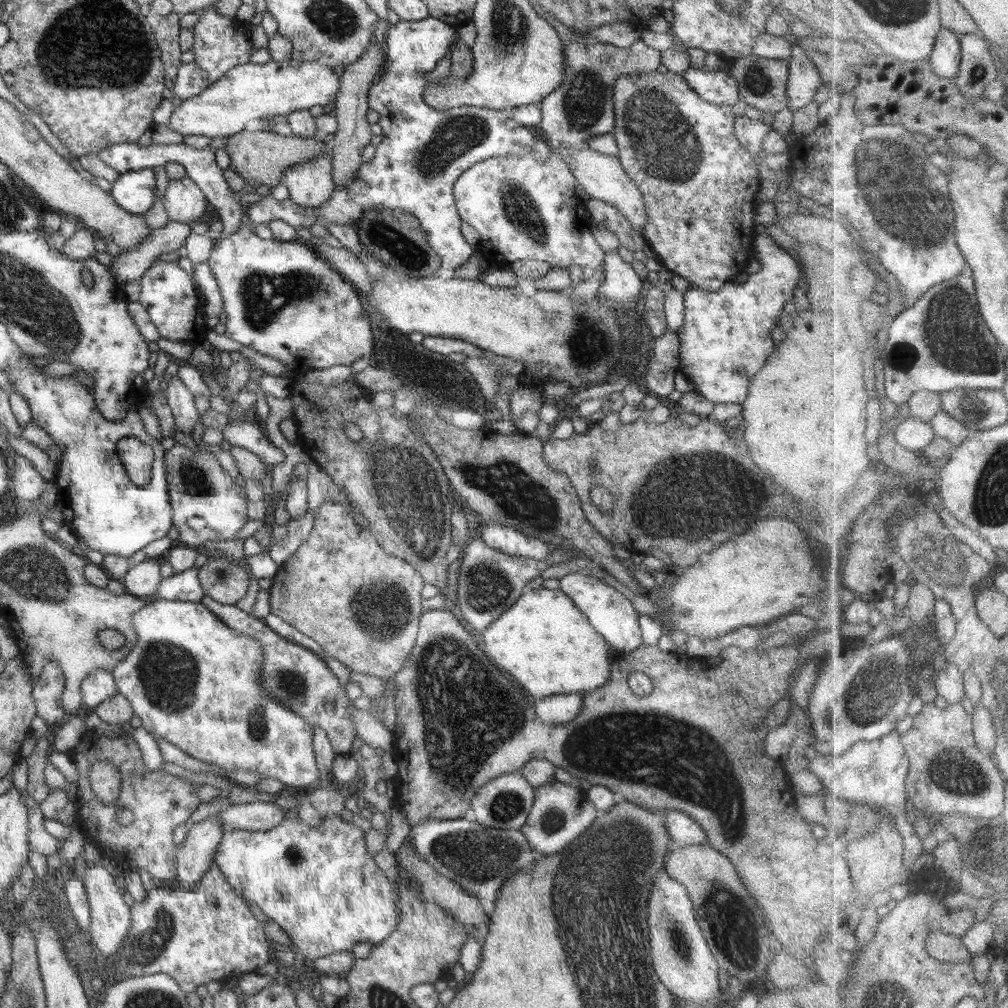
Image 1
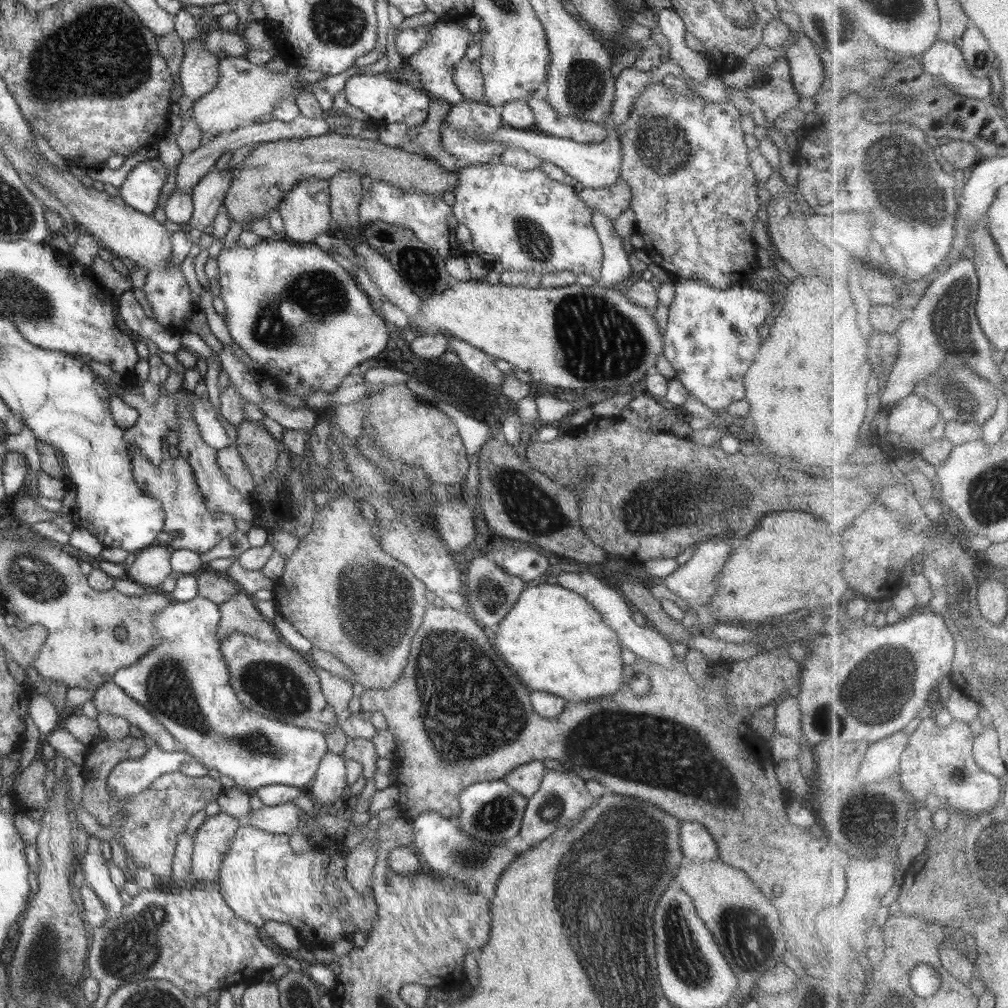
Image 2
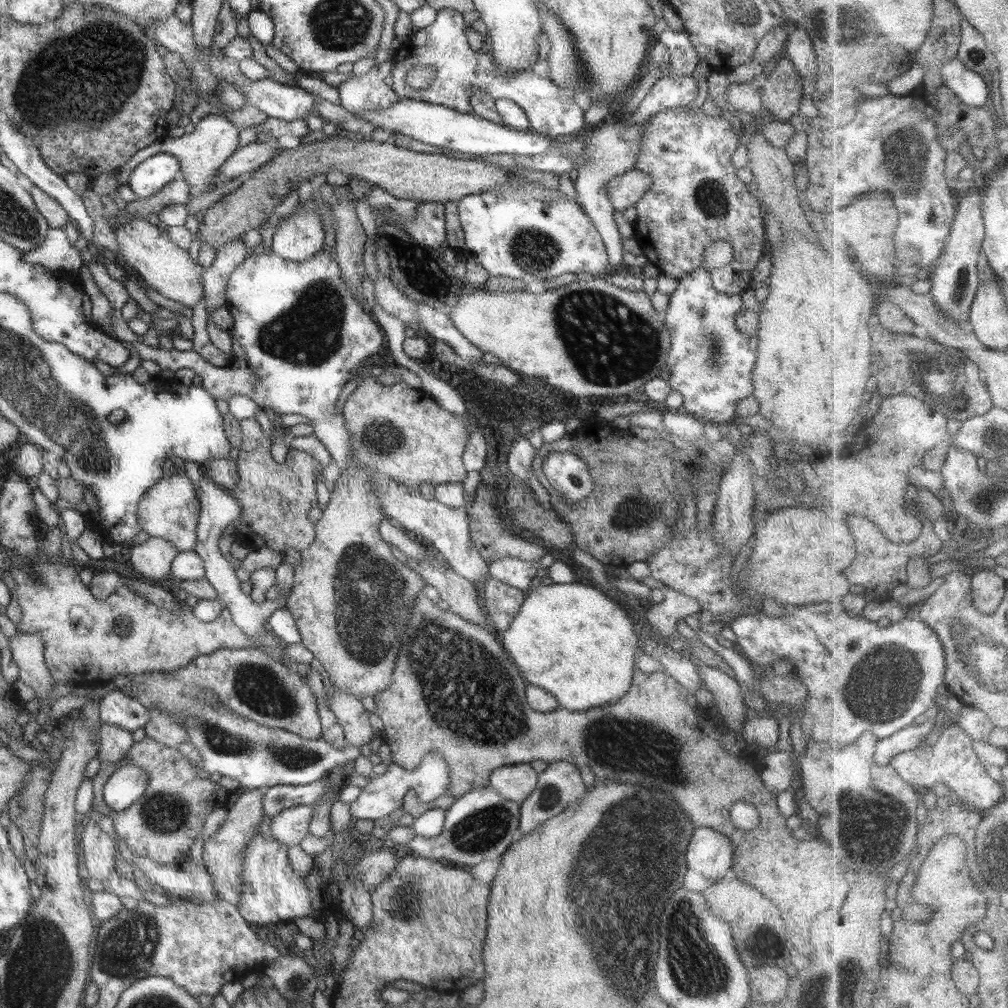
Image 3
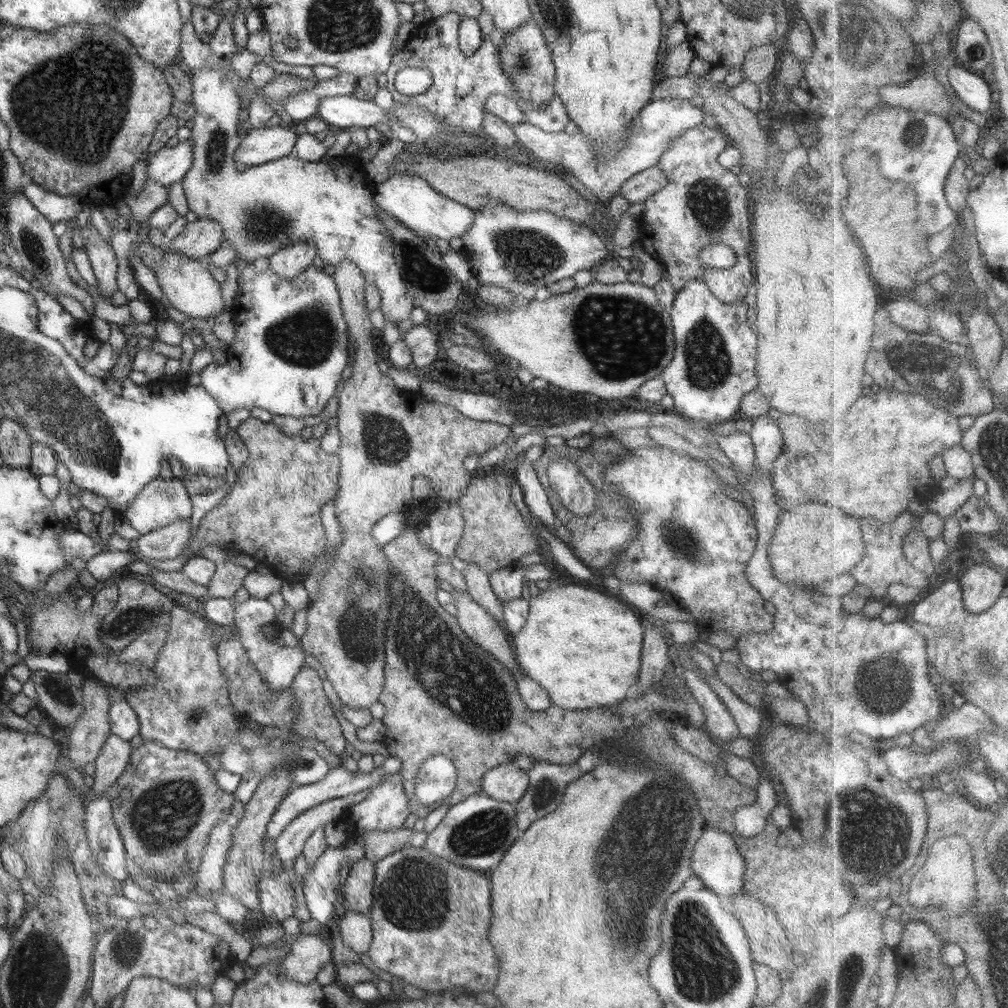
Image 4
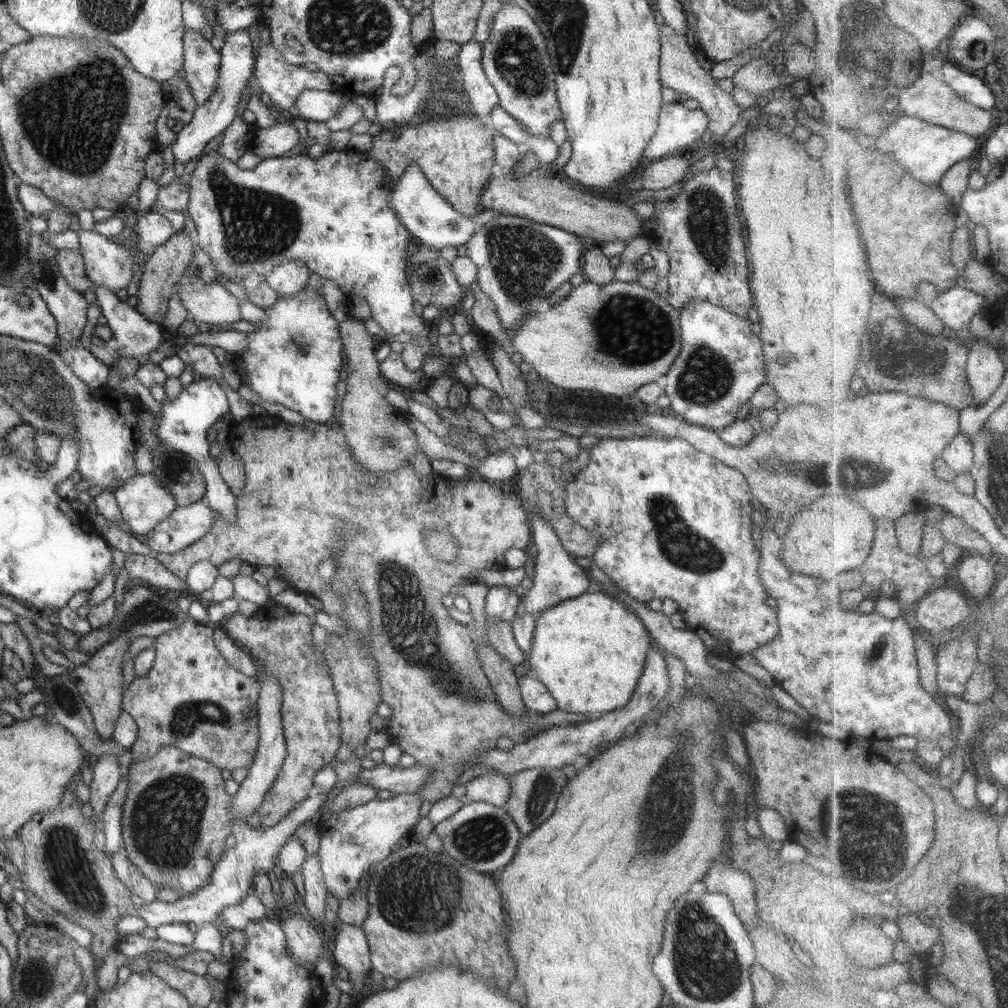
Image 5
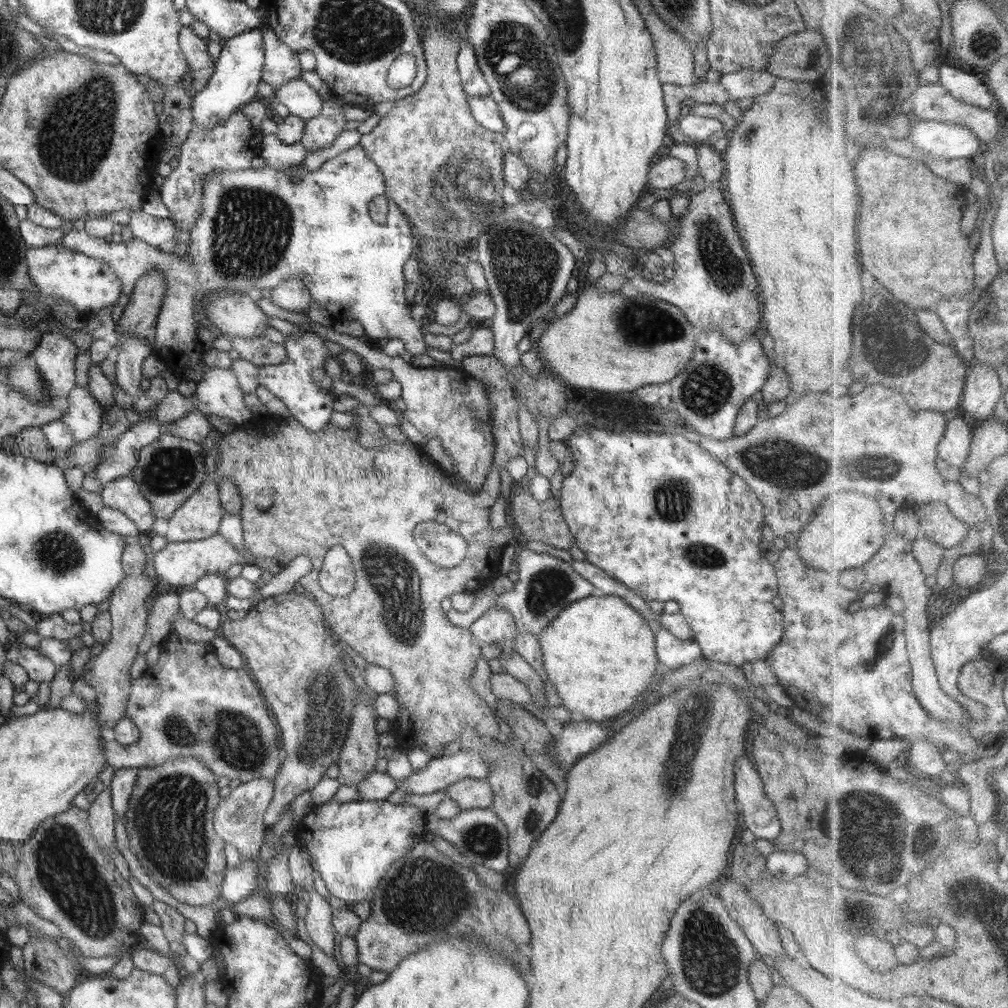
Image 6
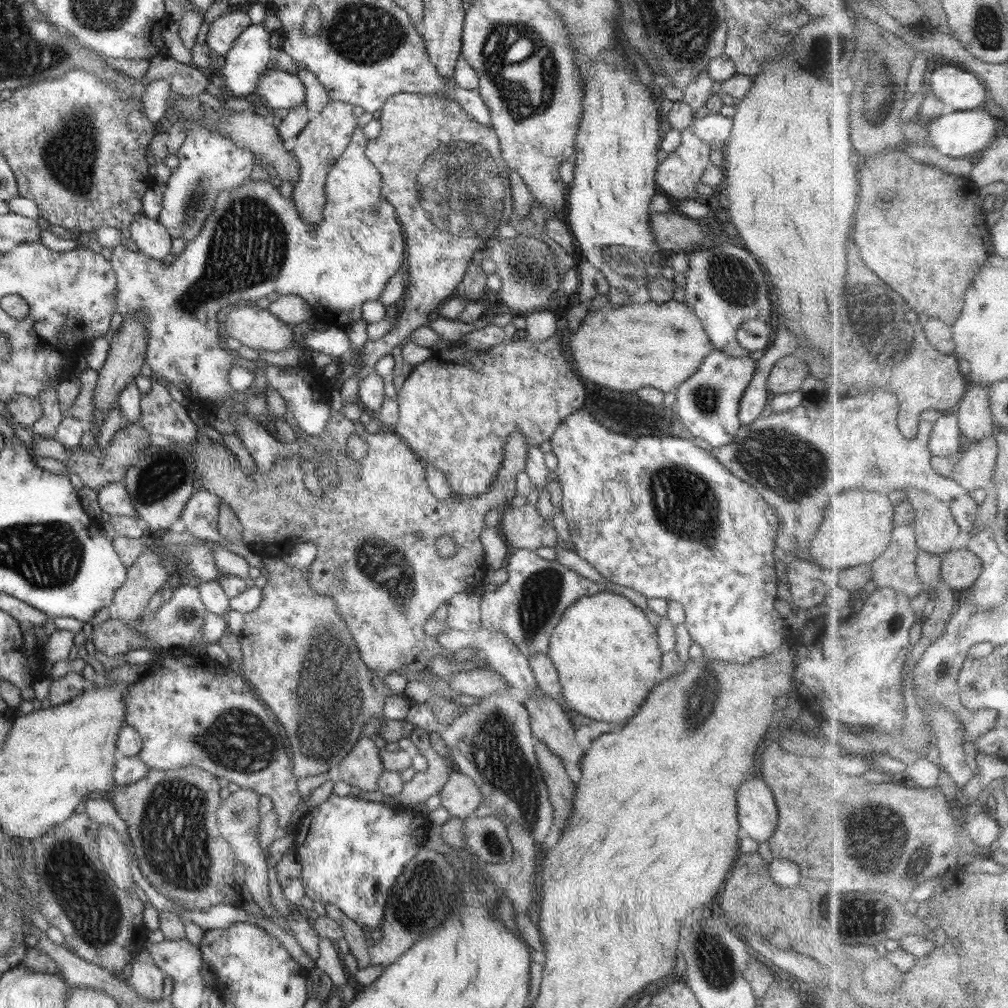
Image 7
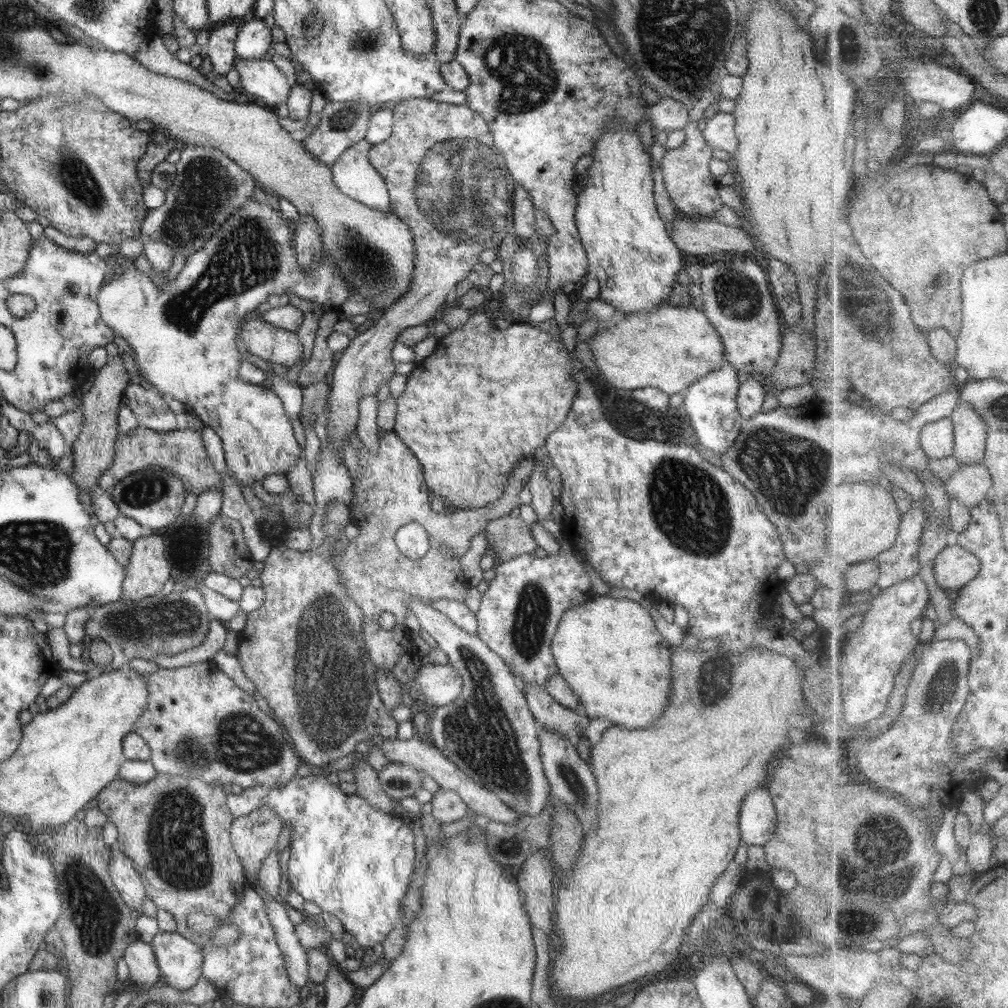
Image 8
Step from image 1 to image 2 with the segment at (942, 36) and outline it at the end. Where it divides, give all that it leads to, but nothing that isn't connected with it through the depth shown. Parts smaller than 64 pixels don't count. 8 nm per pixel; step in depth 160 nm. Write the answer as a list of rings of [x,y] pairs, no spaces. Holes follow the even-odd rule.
[[[941,39],[923,56],[926,71],[940,78],[955,93],[992,99],[994,86],[990,76],[976,77],[968,73],[965,59],[960,44]]]

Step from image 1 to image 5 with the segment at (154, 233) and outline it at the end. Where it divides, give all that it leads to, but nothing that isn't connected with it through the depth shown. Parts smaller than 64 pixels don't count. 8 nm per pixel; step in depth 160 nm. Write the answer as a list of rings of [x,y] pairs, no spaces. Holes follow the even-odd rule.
[[[279,123],[260,129],[254,127],[255,147],[250,150],[261,157],[282,157],[299,144],[300,133],[292,123]]]

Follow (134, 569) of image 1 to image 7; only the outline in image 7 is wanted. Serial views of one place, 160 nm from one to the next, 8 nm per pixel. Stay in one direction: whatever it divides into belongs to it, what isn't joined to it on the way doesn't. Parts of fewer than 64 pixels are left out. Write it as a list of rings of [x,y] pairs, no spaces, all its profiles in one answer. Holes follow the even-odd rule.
[[[204,488],[195,491],[188,499],[181,519],[191,540],[201,539],[223,544],[217,527],[221,503],[220,497]]]

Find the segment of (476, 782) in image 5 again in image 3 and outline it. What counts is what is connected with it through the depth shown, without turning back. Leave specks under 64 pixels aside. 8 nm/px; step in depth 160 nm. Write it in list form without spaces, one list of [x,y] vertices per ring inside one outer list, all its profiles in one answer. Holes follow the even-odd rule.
[[[530,763],[496,768],[489,778],[489,786],[506,800],[524,803],[538,784],[538,774]]]

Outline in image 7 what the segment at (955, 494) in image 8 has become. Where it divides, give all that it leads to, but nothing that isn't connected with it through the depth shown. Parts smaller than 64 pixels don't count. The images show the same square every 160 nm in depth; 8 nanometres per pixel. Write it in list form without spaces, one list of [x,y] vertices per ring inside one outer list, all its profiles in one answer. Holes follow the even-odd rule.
[[[990,436],[986,440],[967,445],[964,455],[956,467],[953,478],[970,492],[975,490],[993,490],[996,485],[995,474],[997,473],[998,459],[1001,455],[1001,447],[995,436]]]

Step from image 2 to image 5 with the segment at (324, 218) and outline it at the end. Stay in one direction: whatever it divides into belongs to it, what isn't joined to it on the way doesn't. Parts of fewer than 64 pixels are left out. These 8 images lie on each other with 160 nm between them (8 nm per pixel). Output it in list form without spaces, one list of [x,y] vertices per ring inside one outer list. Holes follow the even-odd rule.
[[[286,261],[270,270],[270,275],[263,279],[277,296],[290,297],[306,288],[310,270],[301,261]]]

